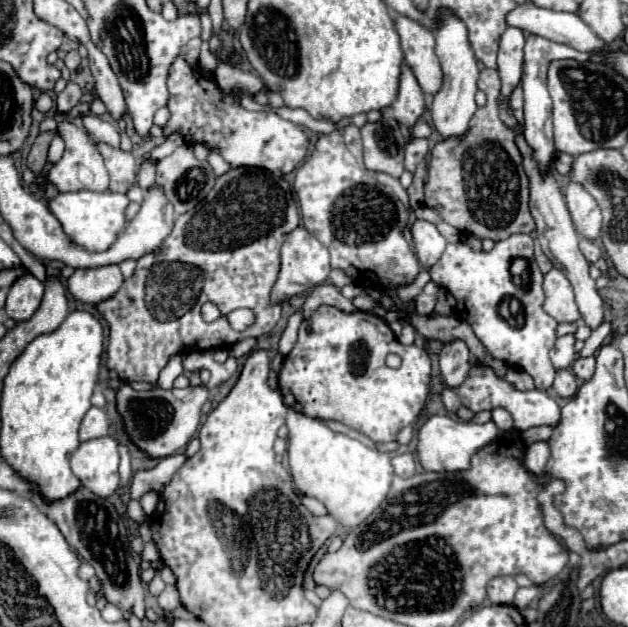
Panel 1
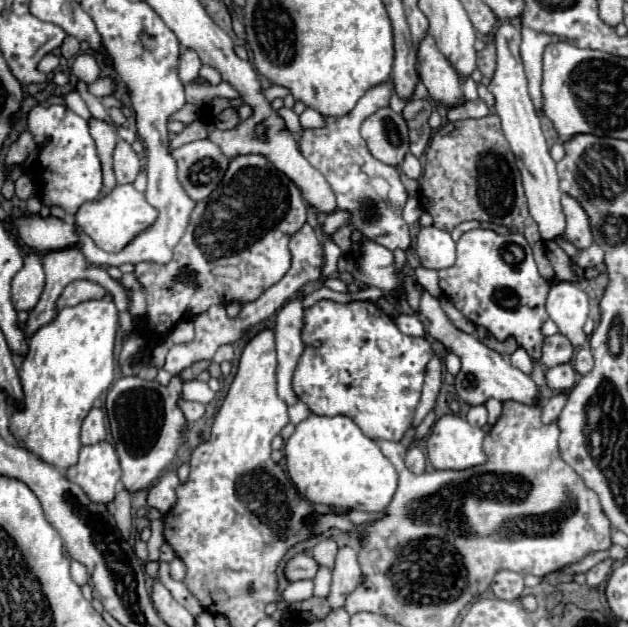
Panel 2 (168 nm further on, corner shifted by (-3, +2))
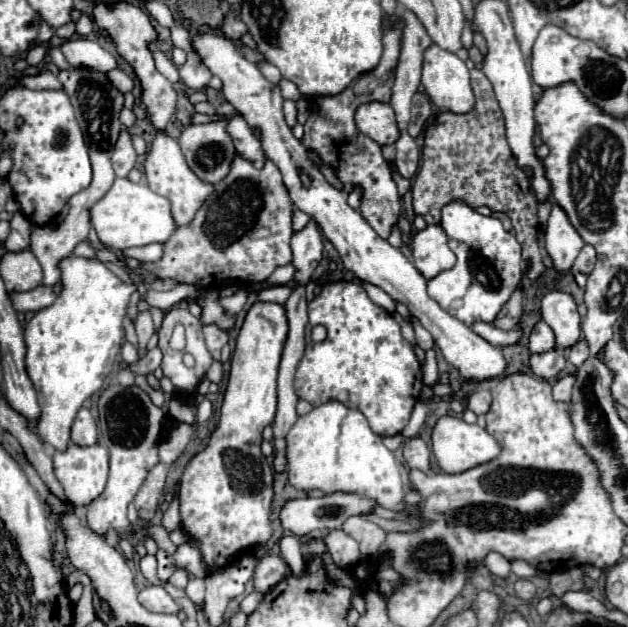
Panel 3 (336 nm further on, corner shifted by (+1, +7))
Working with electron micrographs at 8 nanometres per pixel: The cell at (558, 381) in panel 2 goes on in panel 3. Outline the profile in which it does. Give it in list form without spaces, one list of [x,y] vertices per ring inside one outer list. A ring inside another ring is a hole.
[[[549,349],[545,353],[533,353],[529,365],[537,377],[549,381],[561,373],[561,369],[565,367],[565,357],[561,349]]]

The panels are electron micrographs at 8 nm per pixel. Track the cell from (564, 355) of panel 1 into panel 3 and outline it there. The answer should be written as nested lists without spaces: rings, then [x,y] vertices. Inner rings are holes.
[[[539,321],[529,335],[529,351],[531,353],[545,353],[553,347],[555,347],[553,331],[549,329],[549,325],[545,321]]]

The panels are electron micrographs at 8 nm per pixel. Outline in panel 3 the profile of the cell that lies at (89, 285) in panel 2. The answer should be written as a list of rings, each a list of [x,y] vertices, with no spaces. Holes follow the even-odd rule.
[[[39,285],[31,291],[21,291],[21,293],[9,293],[9,299],[15,307],[15,311],[39,311],[43,307],[49,307],[57,299],[59,287],[45,287]]]

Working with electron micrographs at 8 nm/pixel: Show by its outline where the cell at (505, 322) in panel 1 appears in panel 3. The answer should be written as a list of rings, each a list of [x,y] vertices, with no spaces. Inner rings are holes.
[[[459,199],[443,205],[439,225],[449,239],[451,251],[457,255],[457,263],[427,283],[429,295],[465,325],[473,325],[475,321],[491,323],[523,279],[521,245],[513,233],[503,229],[499,219],[485,217]]]

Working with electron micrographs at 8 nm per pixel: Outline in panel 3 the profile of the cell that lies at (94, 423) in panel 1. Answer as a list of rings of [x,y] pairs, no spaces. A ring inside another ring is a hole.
[[[81,409],[71,427],[71,441],[75,445],[95,445],[97,443],[97,425],[89,409]]]

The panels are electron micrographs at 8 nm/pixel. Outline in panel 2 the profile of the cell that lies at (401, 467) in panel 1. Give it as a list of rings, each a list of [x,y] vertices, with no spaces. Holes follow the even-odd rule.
[[[417,446],[407,450],[405,466],[407,466],[411,472],[415,472],[415,474],[421,474],[421,472],[425,470],[425,456],[423,456],[423,452],[421,452]]]

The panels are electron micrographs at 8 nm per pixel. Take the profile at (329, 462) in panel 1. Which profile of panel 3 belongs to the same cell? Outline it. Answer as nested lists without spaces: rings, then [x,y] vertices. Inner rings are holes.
[[[327,401],[301,415],[287,433],[287,475],[289,483],[301,491],[321,489],[323,493],[357,491],[373,497],[381,507],[403,511],[403,481],[399,461],[371,431],[365,415],[345,407],[341,401]]]

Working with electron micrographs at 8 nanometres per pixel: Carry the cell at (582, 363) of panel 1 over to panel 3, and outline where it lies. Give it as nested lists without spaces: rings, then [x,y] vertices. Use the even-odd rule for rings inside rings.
[[[579,339],[573,347],[571,347],[571,353],[569,353],[569,361],[575,365],[575,367],[581,367],[583,361],[589,357],[589,345],[585,339]]]

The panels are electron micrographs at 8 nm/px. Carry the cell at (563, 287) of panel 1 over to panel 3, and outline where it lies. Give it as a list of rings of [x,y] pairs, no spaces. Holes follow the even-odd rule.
[[[547,293],[541,301],[541,317],[555,333],[555,345],[565,349],[581,339],[581,317],[569,293]]]

